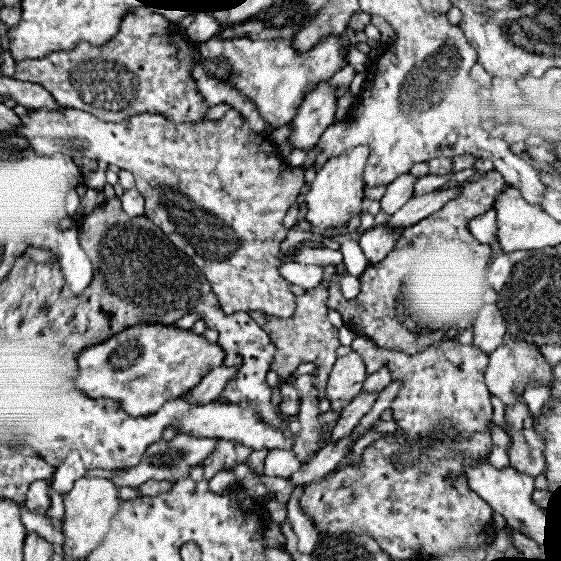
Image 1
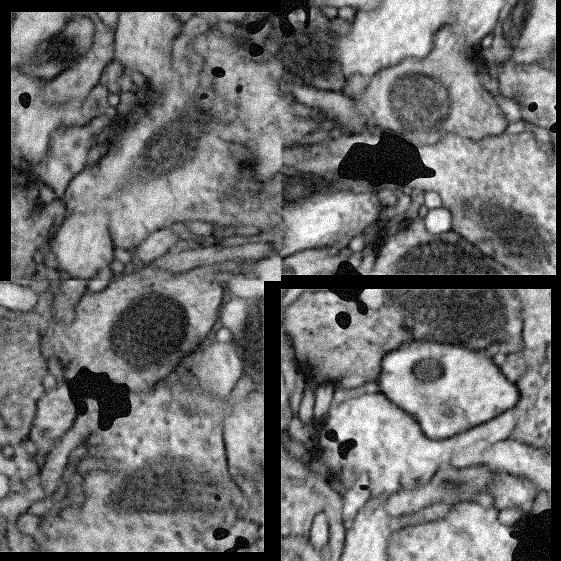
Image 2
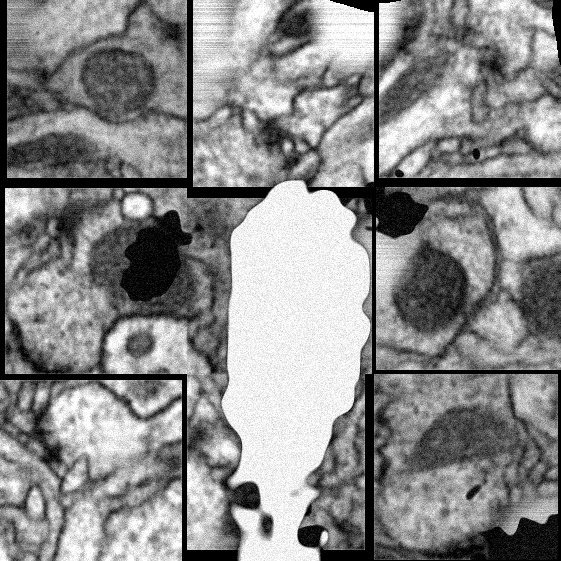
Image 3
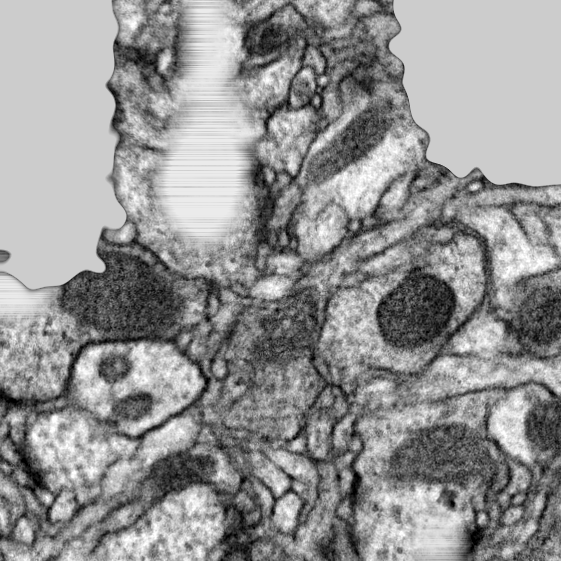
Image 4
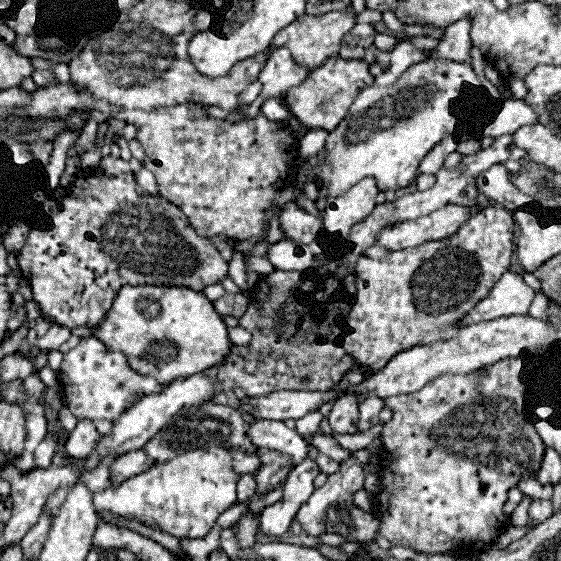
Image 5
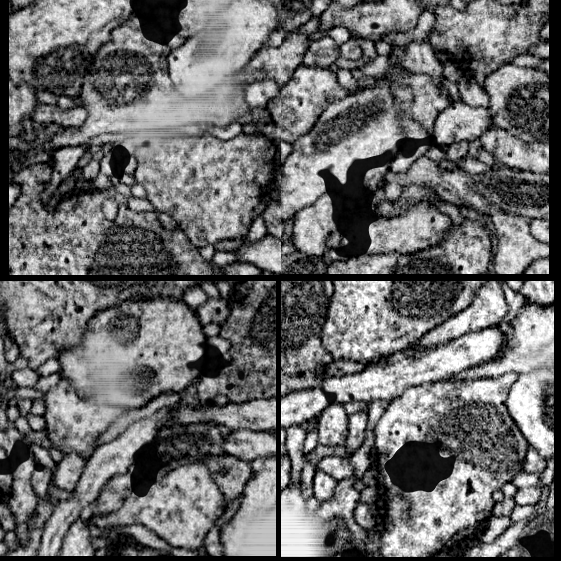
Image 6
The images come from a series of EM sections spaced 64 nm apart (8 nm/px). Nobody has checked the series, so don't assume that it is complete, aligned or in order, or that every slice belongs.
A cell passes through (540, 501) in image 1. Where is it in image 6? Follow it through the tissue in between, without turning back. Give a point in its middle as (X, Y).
(531, 497)

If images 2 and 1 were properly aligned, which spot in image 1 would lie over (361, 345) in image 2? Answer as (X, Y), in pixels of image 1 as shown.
(57, 346)

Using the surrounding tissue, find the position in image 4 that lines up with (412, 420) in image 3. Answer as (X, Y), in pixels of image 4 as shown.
(384, 436)

